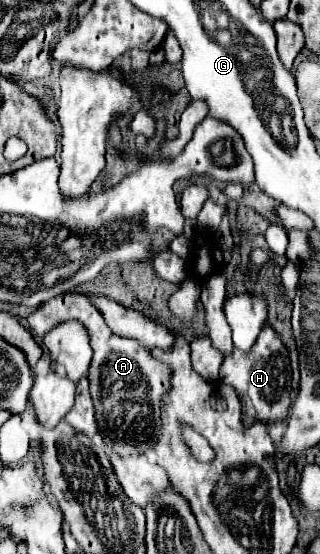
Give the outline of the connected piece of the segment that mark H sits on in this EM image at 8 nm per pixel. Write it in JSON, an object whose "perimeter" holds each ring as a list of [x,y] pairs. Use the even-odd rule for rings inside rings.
{"perimeter":[[[264,325],[250,353],[234,349],[232,355],[224,357],[224,363],[220,367],[220,381],[232,385],[238,391],[238,397],[242,401],[242,423],[278,423],[288,417],[288,409],[292,403],[290,361],[280,335],[270,325]]]}

